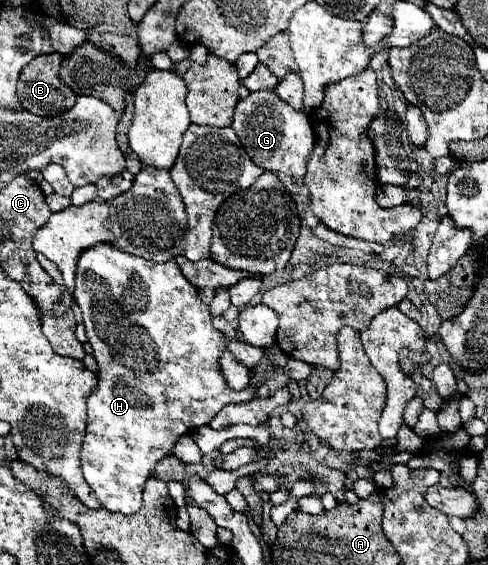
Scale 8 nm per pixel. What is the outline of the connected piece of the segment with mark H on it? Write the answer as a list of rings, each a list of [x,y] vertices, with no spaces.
[[[96,244],[88,250],[82,252],[80,260],[78,260],[78,270],[76,270],[76,290],[74,290],[74,300],[78,302],[82,314],[84,314],[84,328],[86,328],[86,336],[88,342],[94,350],[94,358],[98,364],[98,384],[92,390],[92,394],[88,396],[88,420],[86,420],[86,434],[84,434],[84,442],[82,442],[82,452],[80,452],[80,470],[84,474],[84,480],[88,482],[88,486],[92,488],[92,492],[96,494],[98,502],[102,508],[110,510],[110,512],[120,512],[120,514],[136,514],[142,506],[142,488],[144,482],[150,478],[156,462],[160,462],[162,458],[166,458],[168,454],[174,452],[174,444],[188,434],[188,430],[200,428],[204,424],[208,424],[226,404],[230,402],[248,402],[254,398],[256,394],[256,386],[248,386],[244,390],[232,390],[222,372],[220,372],[220,356],[226,350],[226,338],[212,326],[212,318],[208,312],[208,306],[198,298],[198,290],[192,288],[192,284],[182,276],[178,264],[174,260],[164,262],[164,264],[156,264],[156,262],[148,262],[144,258],[126,254],[110,244]]]

